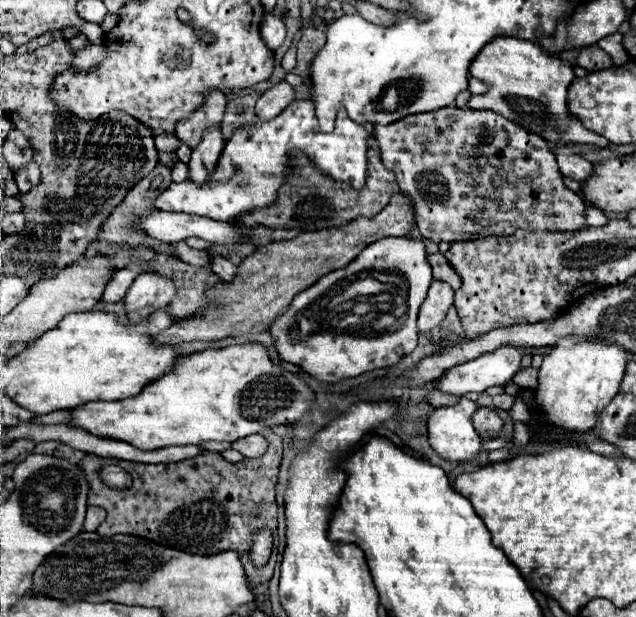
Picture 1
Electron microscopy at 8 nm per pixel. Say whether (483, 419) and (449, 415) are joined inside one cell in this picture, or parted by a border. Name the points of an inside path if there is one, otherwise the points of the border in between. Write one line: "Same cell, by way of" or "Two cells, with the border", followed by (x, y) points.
Two cells, with the border (477, 408), (472, 420), (474, 428), (478, 431), (478, 434), (481, 435)

